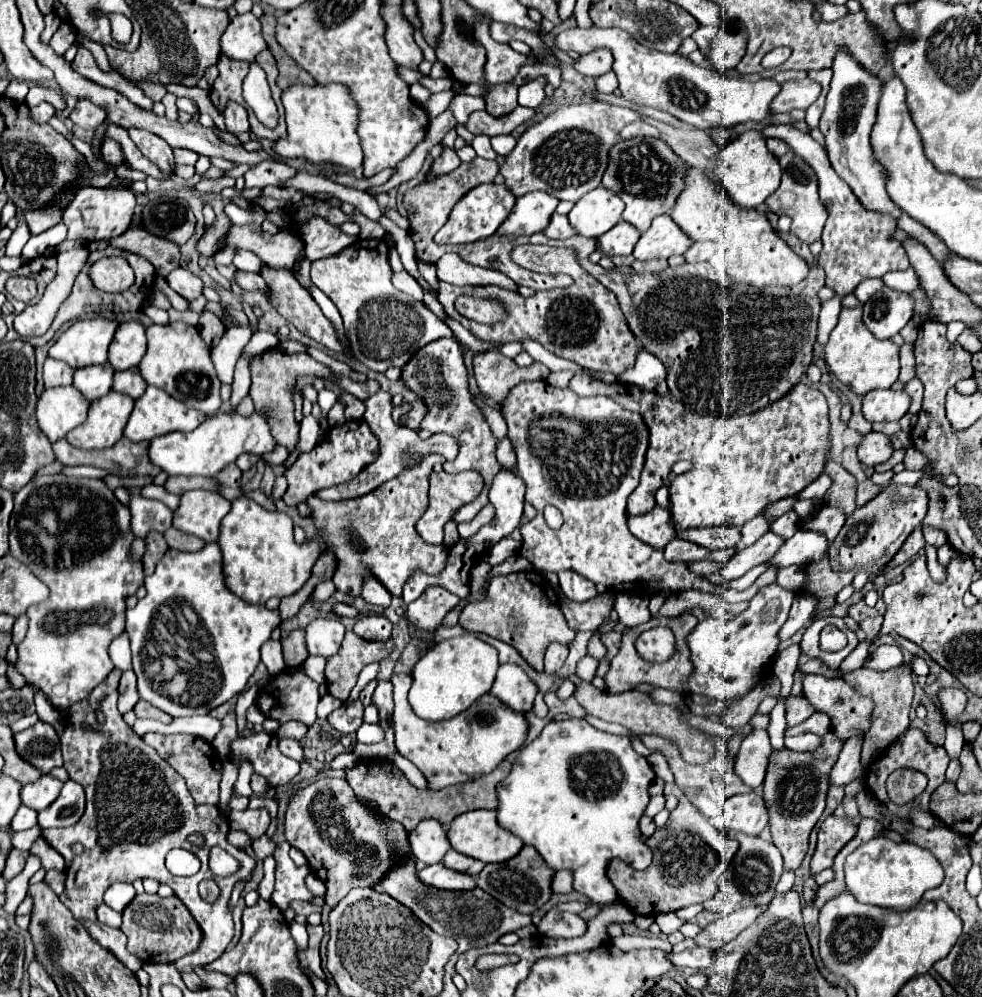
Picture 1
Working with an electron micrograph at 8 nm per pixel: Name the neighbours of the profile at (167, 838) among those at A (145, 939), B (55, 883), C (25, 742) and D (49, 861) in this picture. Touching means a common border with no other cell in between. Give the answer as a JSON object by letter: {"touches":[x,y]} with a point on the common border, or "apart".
{"A":{"touches":[195,922]},"B":{"touches":[63,882]},"C":{"touches":[60,750]},"D":{"touches":[55,850]}}

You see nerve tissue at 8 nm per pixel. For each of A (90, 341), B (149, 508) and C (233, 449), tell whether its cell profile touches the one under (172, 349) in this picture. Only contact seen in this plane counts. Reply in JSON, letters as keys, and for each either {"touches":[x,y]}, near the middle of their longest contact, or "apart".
{"A":"apart","B":"apart","C":{"touches":[214,414]}}

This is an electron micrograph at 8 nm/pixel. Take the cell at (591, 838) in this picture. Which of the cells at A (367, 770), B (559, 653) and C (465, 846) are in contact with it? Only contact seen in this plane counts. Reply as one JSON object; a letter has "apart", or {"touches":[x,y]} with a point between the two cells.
{"A":{"touches":[500,782]},"B":"apart","C":{"touches":[507,830]}}

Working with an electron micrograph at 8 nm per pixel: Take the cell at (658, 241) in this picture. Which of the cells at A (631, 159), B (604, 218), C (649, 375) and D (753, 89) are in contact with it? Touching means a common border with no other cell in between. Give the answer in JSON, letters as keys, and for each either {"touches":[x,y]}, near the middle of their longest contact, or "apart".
{"A":{"touches":[652,222]},"B":"apart","C":"apart","D":"apart"}

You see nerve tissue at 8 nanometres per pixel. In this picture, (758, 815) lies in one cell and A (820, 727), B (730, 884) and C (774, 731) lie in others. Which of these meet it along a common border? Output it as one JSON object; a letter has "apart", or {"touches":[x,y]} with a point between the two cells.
{"A":"apart","B":{"touches":[745,834]},"C":"apart"}

